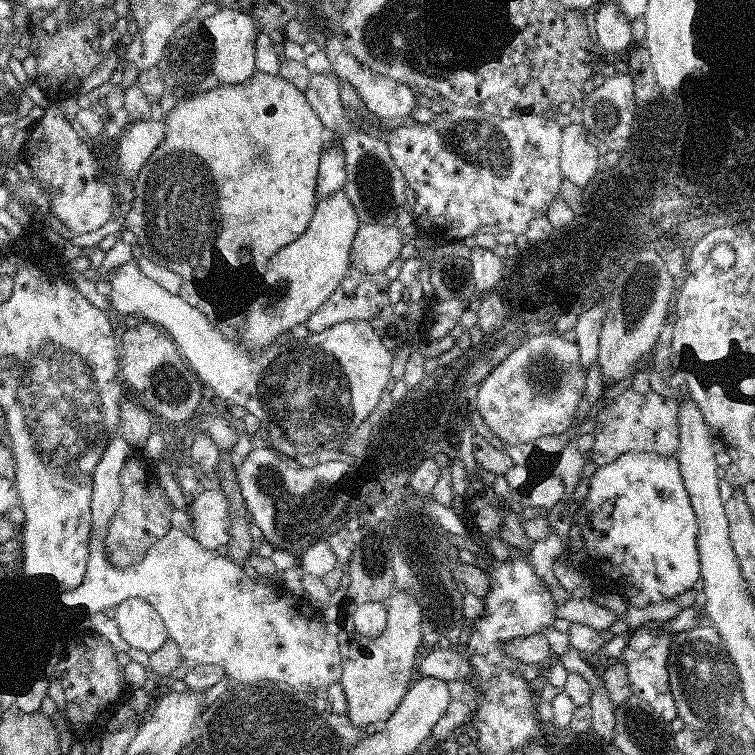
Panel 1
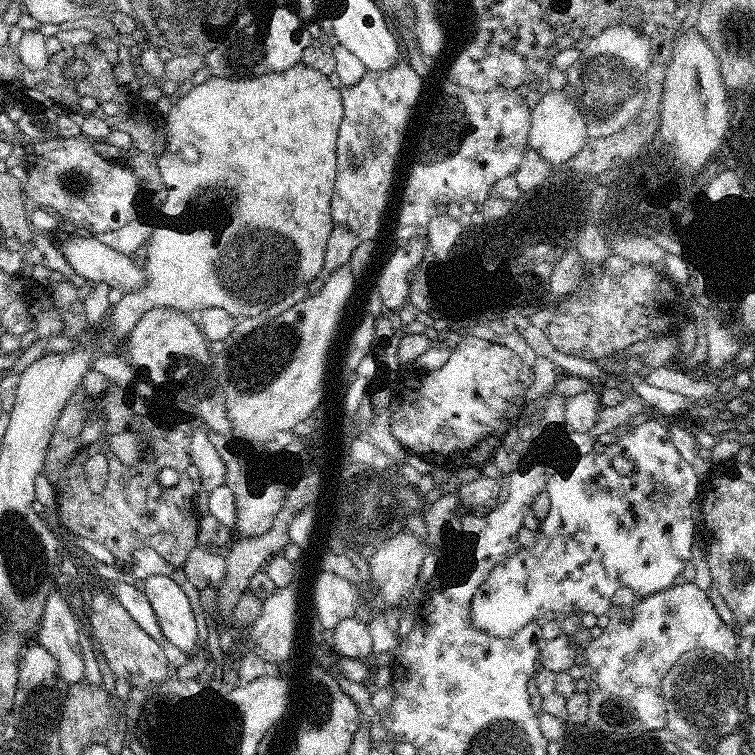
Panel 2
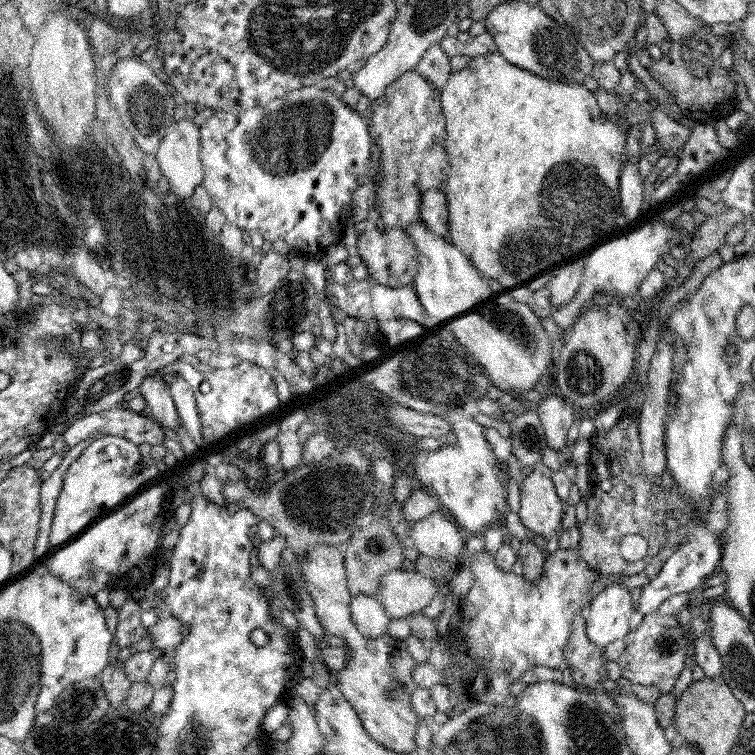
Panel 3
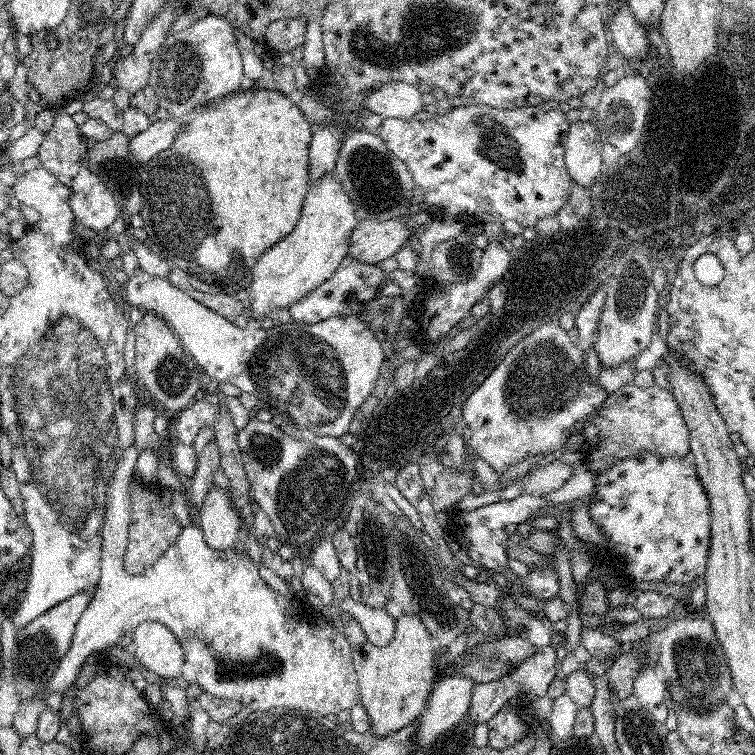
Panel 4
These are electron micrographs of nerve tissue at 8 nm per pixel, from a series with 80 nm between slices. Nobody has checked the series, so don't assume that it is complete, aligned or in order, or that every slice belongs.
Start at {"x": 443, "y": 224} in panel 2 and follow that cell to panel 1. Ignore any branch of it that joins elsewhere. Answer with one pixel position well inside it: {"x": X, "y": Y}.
{"x": 487, "y": 267}

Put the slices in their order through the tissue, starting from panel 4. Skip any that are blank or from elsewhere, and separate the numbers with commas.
4, 1, 3, 2

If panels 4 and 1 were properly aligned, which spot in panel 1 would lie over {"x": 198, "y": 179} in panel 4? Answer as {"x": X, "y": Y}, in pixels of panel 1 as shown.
{"x": 203, "y": 178}

